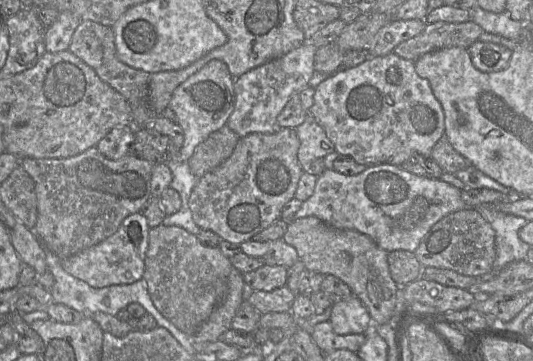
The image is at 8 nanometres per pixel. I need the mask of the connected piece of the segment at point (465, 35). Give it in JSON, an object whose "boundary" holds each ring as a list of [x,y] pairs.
{"boundary":[[[472,20],[463,23],[435,22],[426,24],[420,34],[400,43],[393,52],[415,62],[422,55],[435,50],[449,47],[467,49],[482,33],[483,29]]]}

